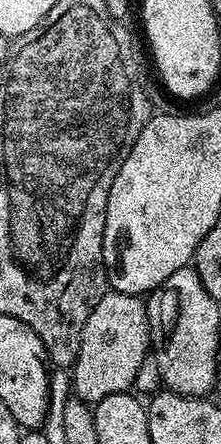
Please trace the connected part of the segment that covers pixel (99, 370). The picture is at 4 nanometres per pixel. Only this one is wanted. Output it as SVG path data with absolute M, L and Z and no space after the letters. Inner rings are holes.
M108 291L97 307L93 307L81 331L81 347L75 364L69 370L74 396L93 407L105 399L105 395L128 392L151 348L151 320L147 317L146 300L142 296Z

